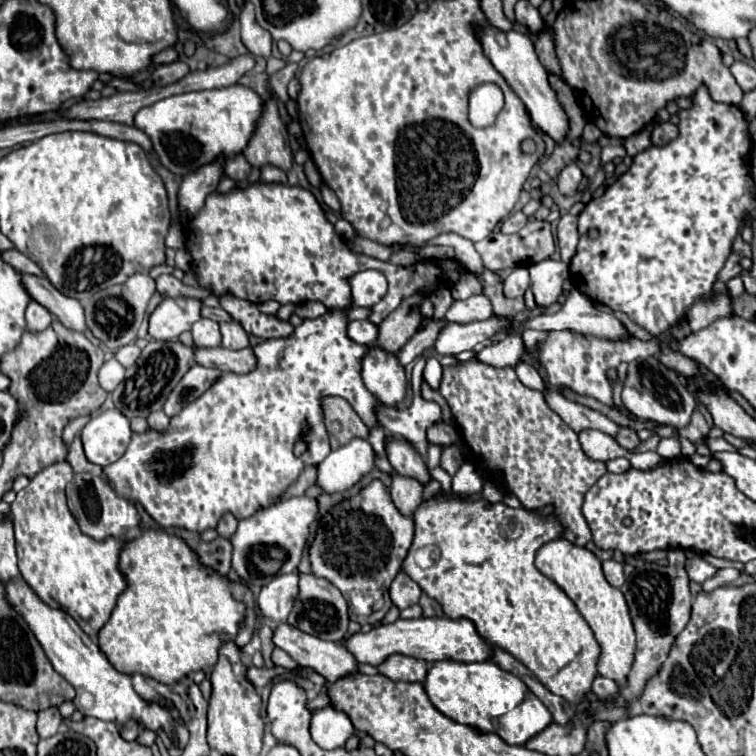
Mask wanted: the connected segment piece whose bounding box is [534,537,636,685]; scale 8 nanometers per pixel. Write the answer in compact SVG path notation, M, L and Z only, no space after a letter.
M552 539L544 543L536 551L536 567L552 579L576 605L576 609L582 613L590 629L594 631L594 637L600 645L600 657L598 657L598 673L602 677L608 677L616 681L618 685L624 683L624 677L628 675L632 667L632 657L636 649L636 635L632 629L632 621L628 617L628 607L624 601L624 595L620 589L612 587L602 573L600 559L588 551L586 547L580 547L576 543L570 543L568 539Z

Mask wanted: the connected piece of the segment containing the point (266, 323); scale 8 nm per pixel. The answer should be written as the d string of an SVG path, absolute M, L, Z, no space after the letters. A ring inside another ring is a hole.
M220 295L218 297L220 301L220 307L226 309L234 321L238 321L246 333L250 335L256 335L260 339L272 339L272 337L286 337L292 333L292 325L286 323L286 321L280 321L276 315L266 315L266 313L260 313L258 307L250 301L244 301L240 297L234 297L234 295Z

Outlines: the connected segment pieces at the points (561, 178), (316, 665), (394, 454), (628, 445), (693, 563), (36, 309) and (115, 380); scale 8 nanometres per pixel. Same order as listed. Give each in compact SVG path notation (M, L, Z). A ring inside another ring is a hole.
M566 165L558 175L558 189L562 195L574 195L578 191L578 185L582 181L582 171L578 165Z
M280 623L274 629L272 641L276 647L284 649L296 663L310 665L328 681L356 673L356 659L346 647L308 635L290 623Z
M398 435L386 437L386 457L398 473L404 473L406 477L420 477L424 483L430 481L430 473L422 461L422 455L406 439Z
M618 427L616 441L618 441L624 449L628 449L628 451L634 451L634 449L640 445L640 439L638 439L636 431L630 429L630 427Z
M694 557L694 559L688 559L688 577L692 579L692 581L696 581L696 583L704 583L706 579L710 579L710 577L714 577L716 573L718 573L718 569L716 567L712 567L710 563L706 563L702 557Z
M30 301L26 307L26 329L28 331L44 331L52 323L52 315L48 309L38 305L36 301Z
M112 357L108 363L104 363L104 365L100 367L100 373L98 373L102 389L114 391L116 385L118 385L120 381L124 381L124 371L126 371L126 369L124 369L114 357Z

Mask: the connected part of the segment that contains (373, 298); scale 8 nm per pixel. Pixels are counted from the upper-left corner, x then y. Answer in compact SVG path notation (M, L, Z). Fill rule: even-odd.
M366 269L348 279L352 287L352 307L372 307L376 305L388 289L386 277L376 269Z

